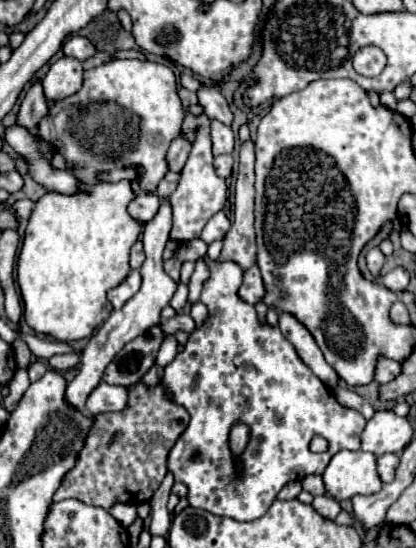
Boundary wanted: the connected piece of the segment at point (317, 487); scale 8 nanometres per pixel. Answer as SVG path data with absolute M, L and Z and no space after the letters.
M307 475L301 481L303 489L309 491L311 495L325 495L325 485L323 485L323 477L321 475Z

